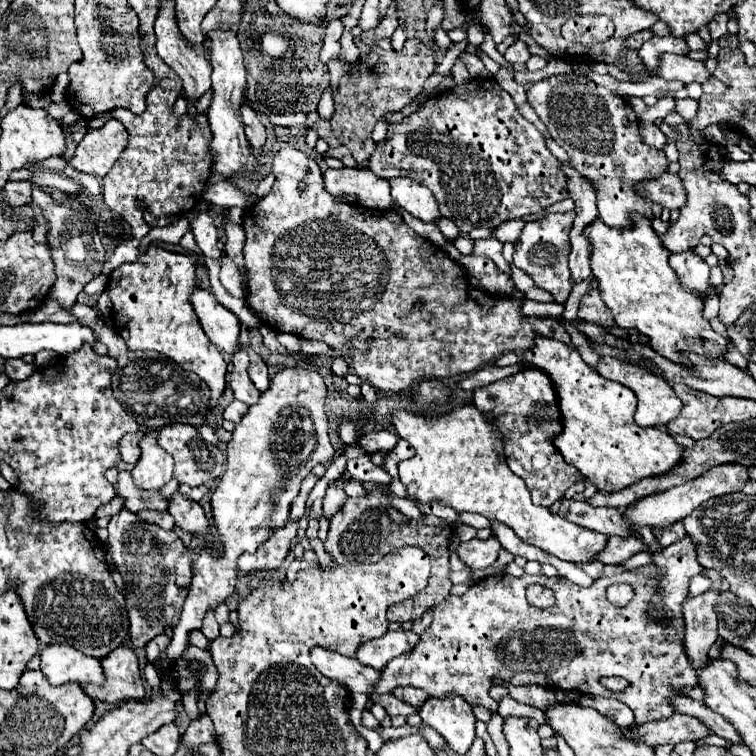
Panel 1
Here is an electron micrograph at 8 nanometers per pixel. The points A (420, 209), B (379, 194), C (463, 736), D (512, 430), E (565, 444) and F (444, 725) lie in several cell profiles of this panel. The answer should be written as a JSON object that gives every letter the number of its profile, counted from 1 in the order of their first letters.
{"A":1,"B":2,"C":3,"D":4,"E":5,"F":3}

